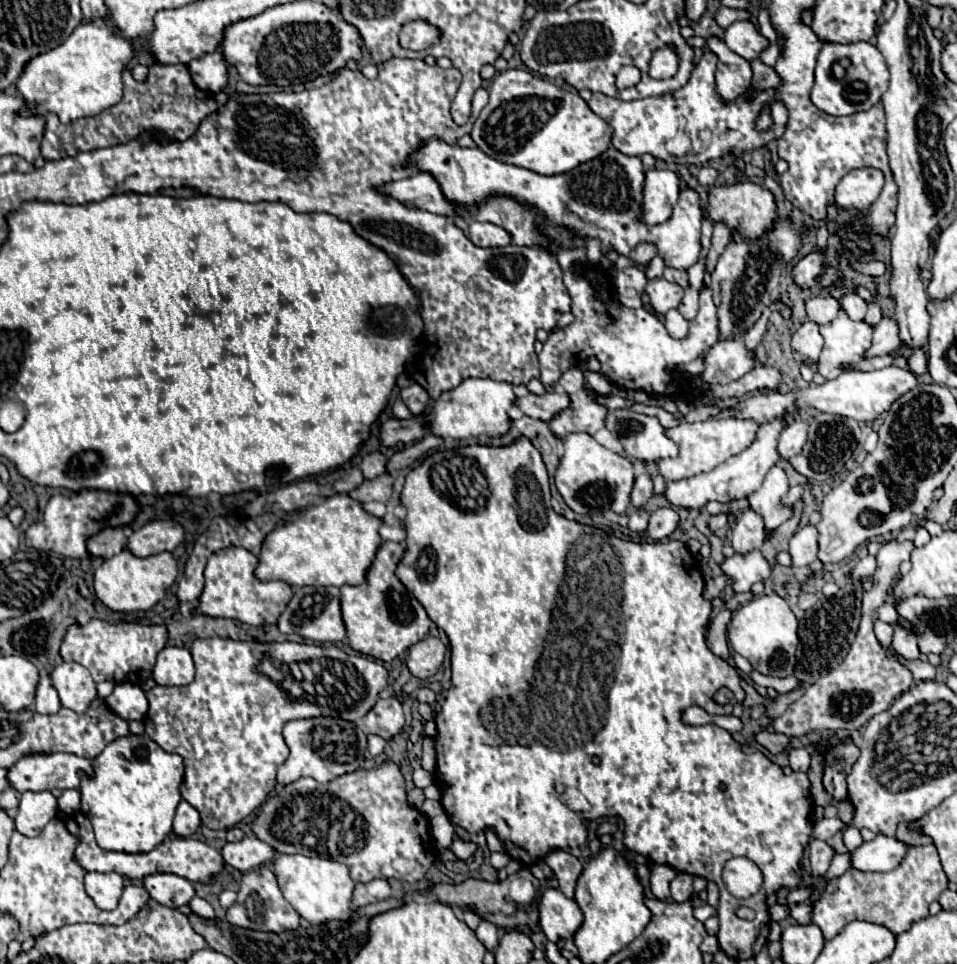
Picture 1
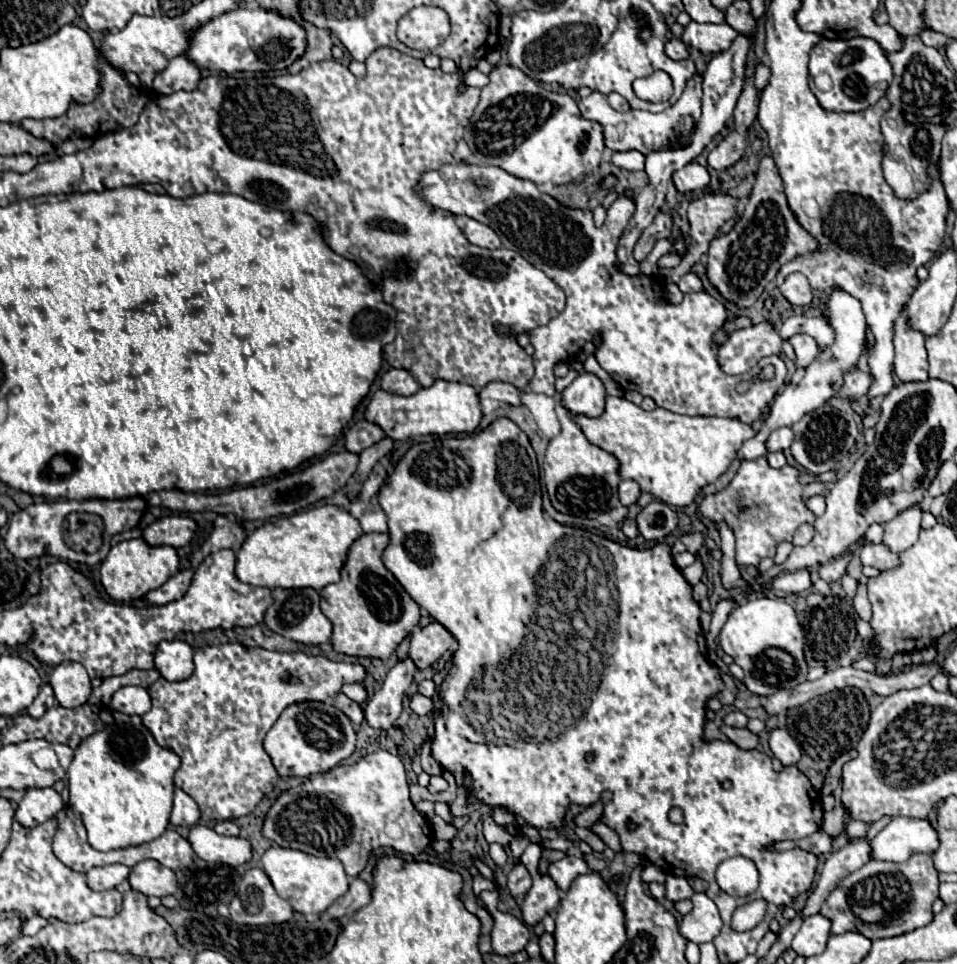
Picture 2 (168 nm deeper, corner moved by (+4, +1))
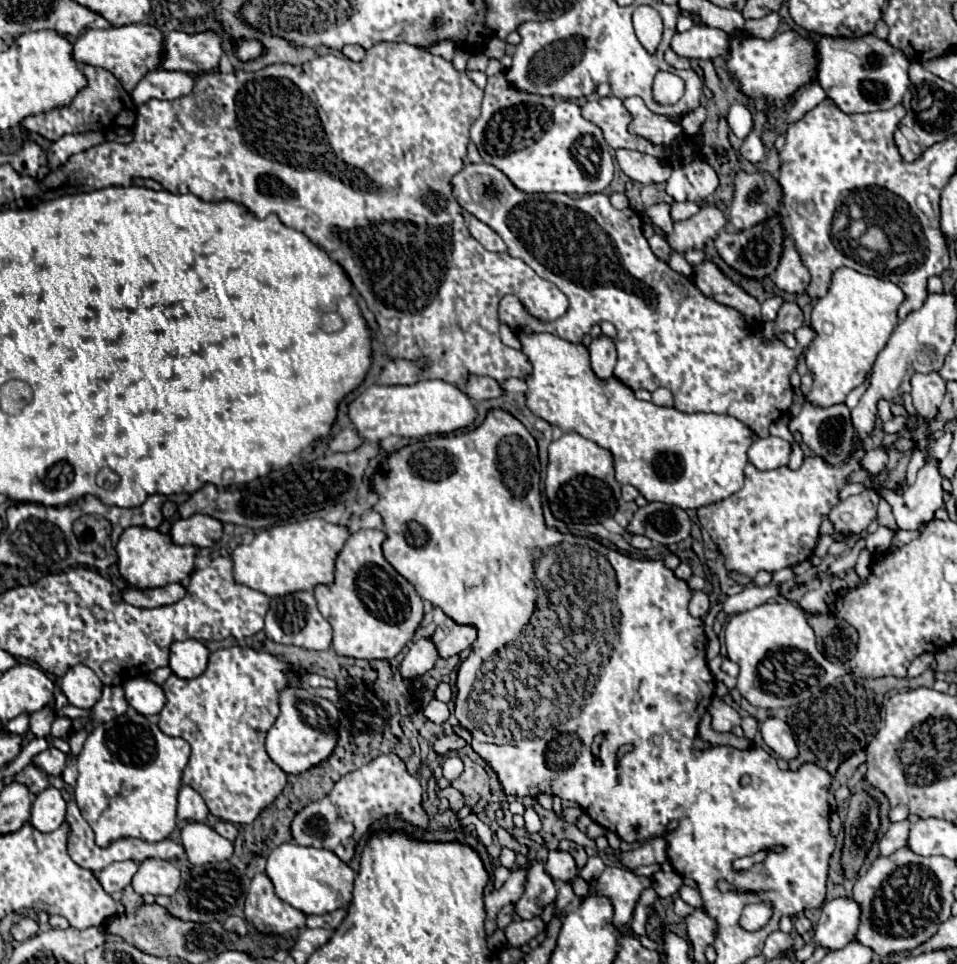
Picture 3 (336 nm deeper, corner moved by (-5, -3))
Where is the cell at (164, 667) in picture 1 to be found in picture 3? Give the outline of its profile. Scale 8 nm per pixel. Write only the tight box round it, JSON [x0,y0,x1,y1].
[170,640,208,678]

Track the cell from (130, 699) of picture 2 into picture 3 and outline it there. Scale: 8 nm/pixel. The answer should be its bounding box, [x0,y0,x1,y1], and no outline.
[124,676,166,716]

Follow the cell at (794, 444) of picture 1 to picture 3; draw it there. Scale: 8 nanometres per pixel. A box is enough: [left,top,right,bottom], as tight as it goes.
[748,436,792,470]

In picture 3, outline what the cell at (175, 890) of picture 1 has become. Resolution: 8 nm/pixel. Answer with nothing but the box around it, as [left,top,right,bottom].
[132,858,180,896]

